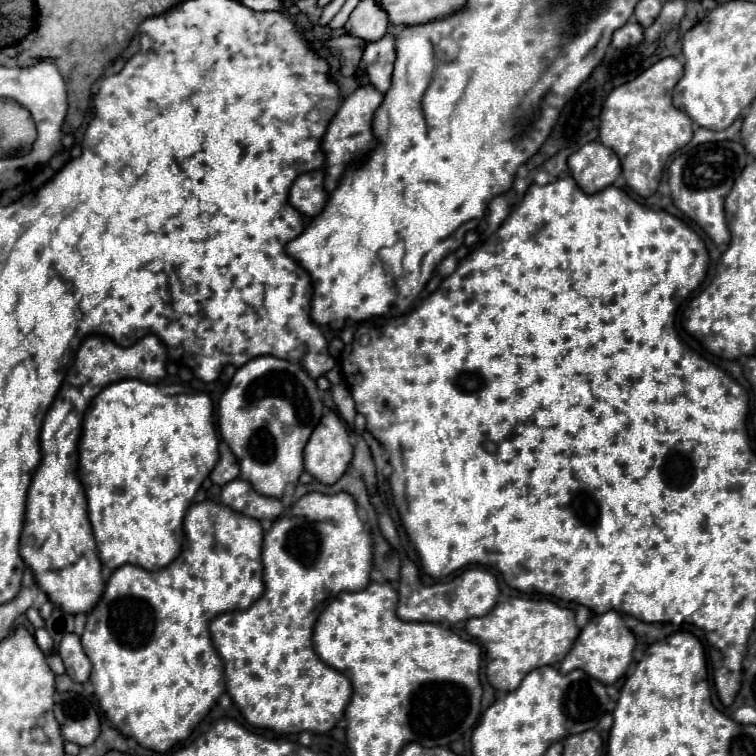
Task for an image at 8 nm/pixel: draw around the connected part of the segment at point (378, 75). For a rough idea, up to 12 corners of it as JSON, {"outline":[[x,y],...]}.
{"outline":[[394,33],[368,43],[360,67],[368,83],[390,89]]}

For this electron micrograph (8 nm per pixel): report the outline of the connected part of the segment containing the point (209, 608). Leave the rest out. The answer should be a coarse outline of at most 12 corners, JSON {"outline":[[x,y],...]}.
{"outline":[[184,517],[118,567],[82,647],[106,717],[168,753],[224,693],[208,625],[264,591],[260,521]]}

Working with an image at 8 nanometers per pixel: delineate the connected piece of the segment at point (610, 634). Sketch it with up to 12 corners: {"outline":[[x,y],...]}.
{"outline":[[620,613],[594,615],[560,673],[582,669],[612,685],[632,661]]}

